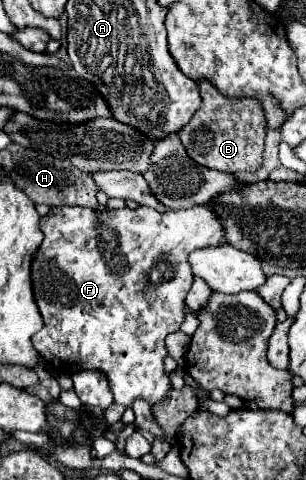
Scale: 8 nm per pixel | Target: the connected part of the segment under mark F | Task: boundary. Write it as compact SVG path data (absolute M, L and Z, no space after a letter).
M204 204L204 206L192 206L188 210L156 212L154 208L146 208L146 206L138 206L134 210L128 206L122 210L92 210L92 208L80 208L80 206L60 206L60 208L52 208L50 214L40 220L40 228L44 234L44 242L38 248L32 262L32 282L34 282L34 298L40 308L44 326L40 332L32 336L32 346L38 350L40 356L50 360L56 372L72 376L80 370L102 370L108 376L110 390L116 392L116 404L124 408L130 408L136 400L144 400L150 406L156 406L158 402L168 400L168 392L172 390L172 384L170 384L170 376L164 372L164 358L168 356L164 338L176 332L184 320L184 298L192 286L192 270L188 264L188 254L192 250L198 250L204 246L218 246L224 242L224 230L220 226L220 220L212 212L212 208Z

